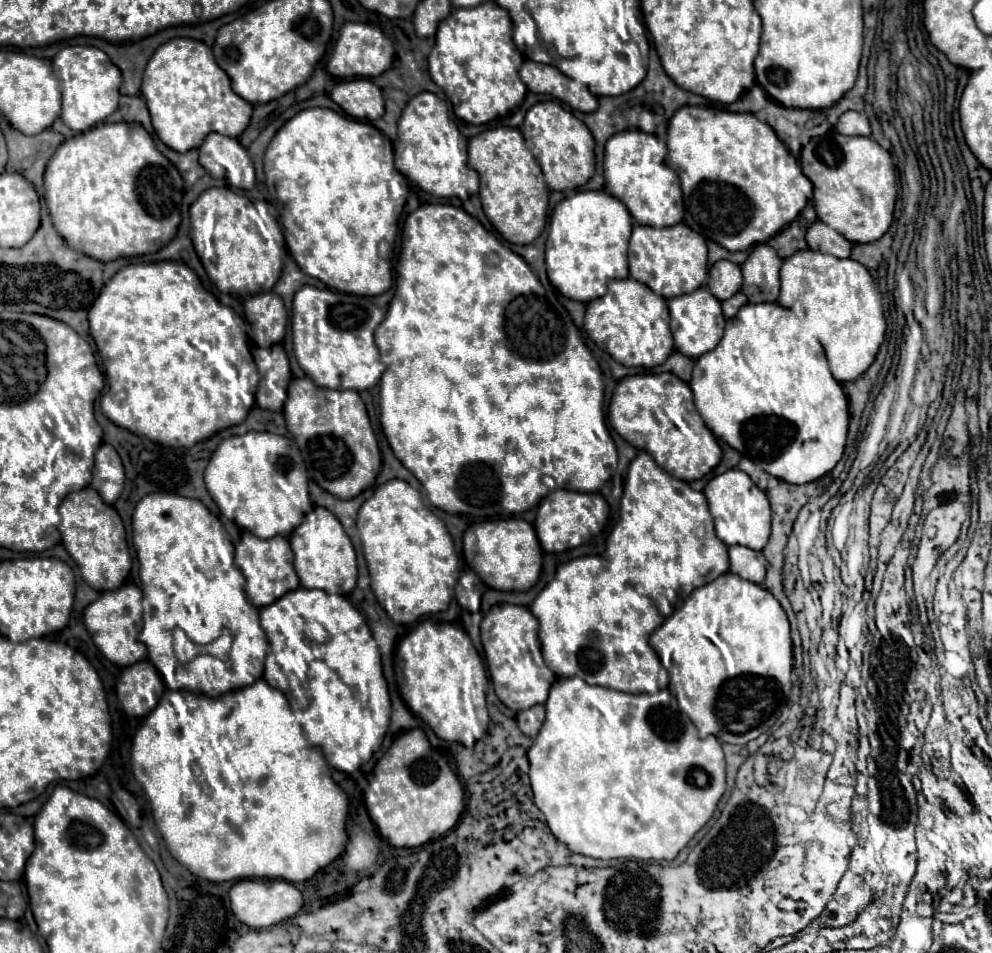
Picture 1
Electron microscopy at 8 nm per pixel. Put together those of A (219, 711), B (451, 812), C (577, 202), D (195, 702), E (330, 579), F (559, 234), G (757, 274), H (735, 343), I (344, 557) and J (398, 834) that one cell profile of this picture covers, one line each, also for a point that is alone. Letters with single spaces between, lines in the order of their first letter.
A D
B J
C F
E I
G
H

